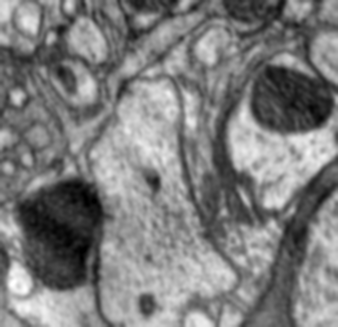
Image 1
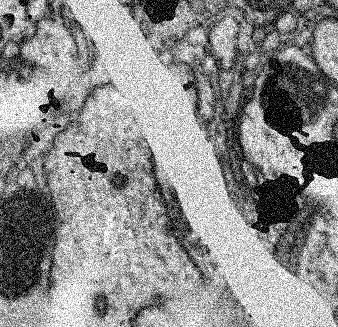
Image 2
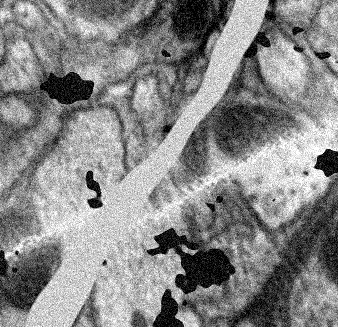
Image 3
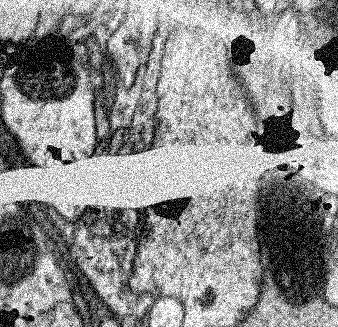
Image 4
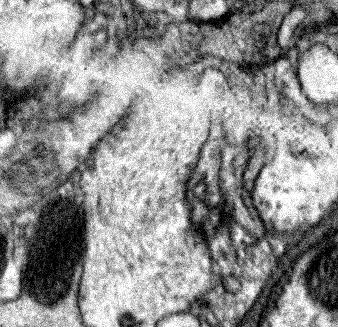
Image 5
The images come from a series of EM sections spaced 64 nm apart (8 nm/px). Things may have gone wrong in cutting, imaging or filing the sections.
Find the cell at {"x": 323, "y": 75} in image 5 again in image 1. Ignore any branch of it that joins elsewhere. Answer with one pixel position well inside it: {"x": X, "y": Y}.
{"x": 333, "y": 54}

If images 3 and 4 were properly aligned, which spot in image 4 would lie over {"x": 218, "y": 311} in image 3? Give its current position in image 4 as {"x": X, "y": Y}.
{"x": 132, "y": 310}

